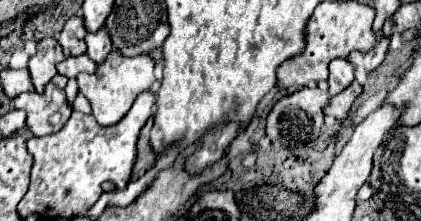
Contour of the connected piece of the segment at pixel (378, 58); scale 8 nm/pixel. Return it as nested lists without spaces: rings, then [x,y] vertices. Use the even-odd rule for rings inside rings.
[[[381,38],[381,42],[369,50],[369,54],[361,54],[361,52],[353,52],[349,54],[349,62],[357,68],[357,66],[363,66],[367,72],[373,72],[383,60],[385,60],[385,52],[387,52],[387,46],[389,46],[389,38]]]

